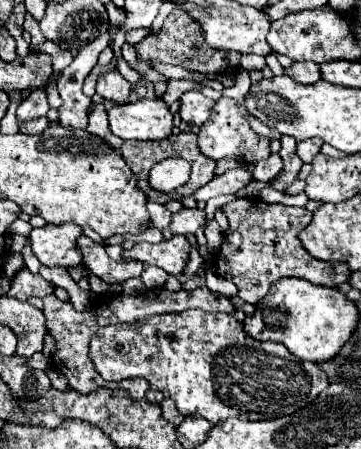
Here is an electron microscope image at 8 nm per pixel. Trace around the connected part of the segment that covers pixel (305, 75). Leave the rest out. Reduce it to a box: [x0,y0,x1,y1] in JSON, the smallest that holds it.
[284,61,322,85]

